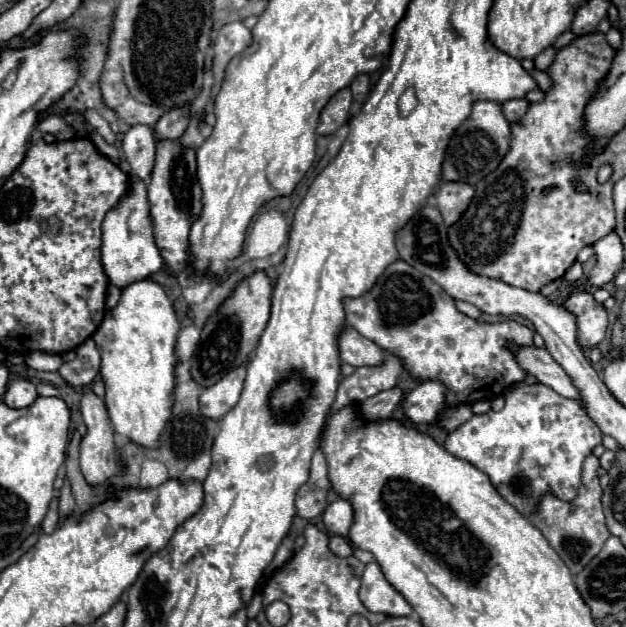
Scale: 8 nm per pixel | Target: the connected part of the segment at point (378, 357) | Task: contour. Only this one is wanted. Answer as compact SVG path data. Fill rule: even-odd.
M343 326L339 334L339 356L351 366L375 366L385 360L385 352L351 326Z

